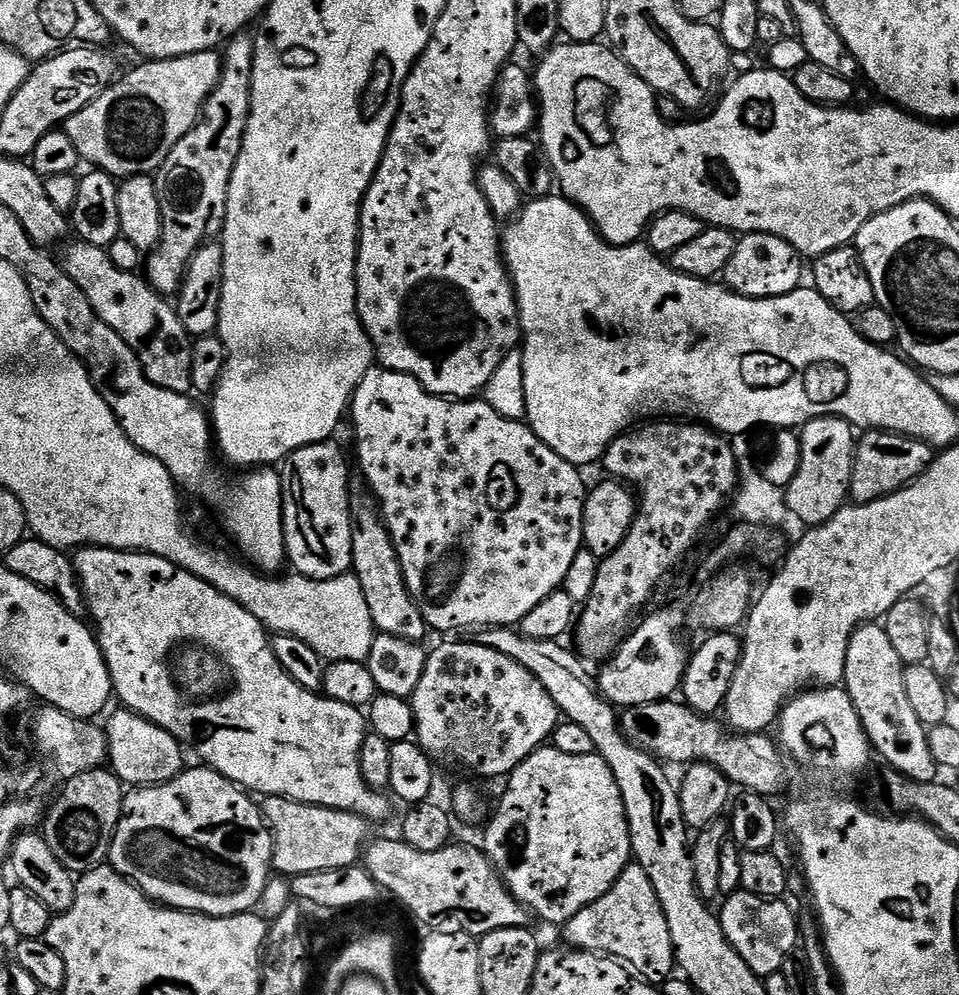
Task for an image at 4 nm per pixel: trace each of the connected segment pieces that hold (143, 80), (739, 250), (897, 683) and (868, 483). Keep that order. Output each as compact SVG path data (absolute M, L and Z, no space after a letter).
M213 50L186 54L169 60L148 60L140 62L133 72L119 77L111 88L107 88L90 106L86 106L78 114L74 114L62 125L63 132L74 142L74 150L78 150L81 161L93 169L107 172L113 178L127 178L130 176L152 176L160 171L160 167L170 158L170 150L178 146L186 134L195 126L204 103L218 86L222 66L221 53Z
M750 232L741 235L736 241L736 249L730 258L730 262L722 273L722 280L727 287L745 296L785 296L794 289L801 287L803 276L806 276L806 268L803 268L802 257L790 242L778 238L769 232Z
M876 622L863 624L850 640L842 687L852 699L852 709L858 710L858 718L875 755L879 759L881 756L885 760L883 763L895 772L901 772L911 780L931 784L939 777L936 775L941 775L942 769L936 763L934 754L930 754L928 728L910 706L905 667L884 627Z
M868 430L859 437L856 445L856 461L852 467L850 496L855 503L869 504L894 494L899 488L911 484L925 472L934 459L932 445L898 432Z

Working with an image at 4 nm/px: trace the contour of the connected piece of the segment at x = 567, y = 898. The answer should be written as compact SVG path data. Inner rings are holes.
M541 746L510 773L506 783L508 783L508 789L505 790L504 797L501 798L500 805L497 806L496 813L492 816L492 821L490 821L491 816L487 821L489 824L488 829L484 832L482 851L488 855L489 862L496 865L496 870L499 872L504 885L508 887L512 897L523 908L527 908L535 919L537 916L538 919L545 920L548 924L563 926L568 923L570 918L574 918L574 914L578 914L578 910L582 910L598 898L602 898L602 894L606 894L606 890L610 890L614 886L614 882L620 877L624 867L633 859L628 819L622 802L622 794L618 790L618 782L614 782L614 774L610 770L610 766L606 766L606 762L600 756L595 754L590 756L562 754L562 750L557 748Z

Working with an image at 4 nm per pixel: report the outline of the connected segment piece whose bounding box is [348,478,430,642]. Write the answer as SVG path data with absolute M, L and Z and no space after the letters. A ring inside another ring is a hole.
M363 479L351 481L348 505L352 511L351 571L358 578L358 582L362 582L362 594L366 594L370 618L377 633L403 640L423 641L425 639L423 636L429 635L430 632L428 623L422 618L406 586L406 578L402 574L396 547L384 524L384 517L380 515L379 503Z

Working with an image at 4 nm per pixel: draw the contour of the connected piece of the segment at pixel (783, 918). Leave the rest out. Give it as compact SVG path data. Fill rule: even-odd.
M746 891L731 893L728 900L718 908L720 925L734 950L750 966L756 976L767 978L783 969L786 958L791 952L797 951L796 916L783 899L765 900L762 896L755 896Z

